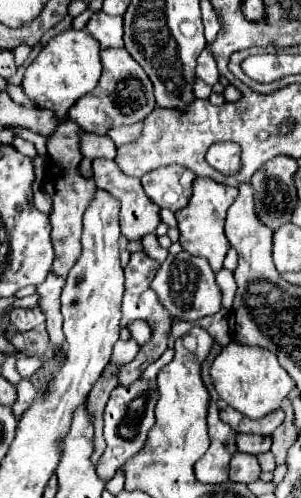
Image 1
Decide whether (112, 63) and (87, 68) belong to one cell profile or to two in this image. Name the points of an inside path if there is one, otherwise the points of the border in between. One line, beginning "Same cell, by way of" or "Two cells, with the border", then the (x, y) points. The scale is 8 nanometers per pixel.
Two cells, with the border (67, 118), (69, 109), (77, 102), (77, 99), (90, 93), (97, 86), (103, 72), (100, 56), (102, 49)

